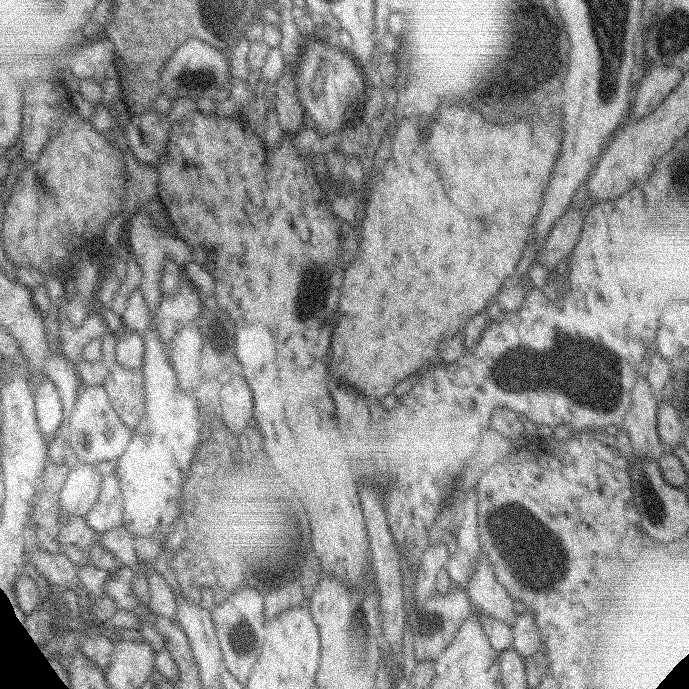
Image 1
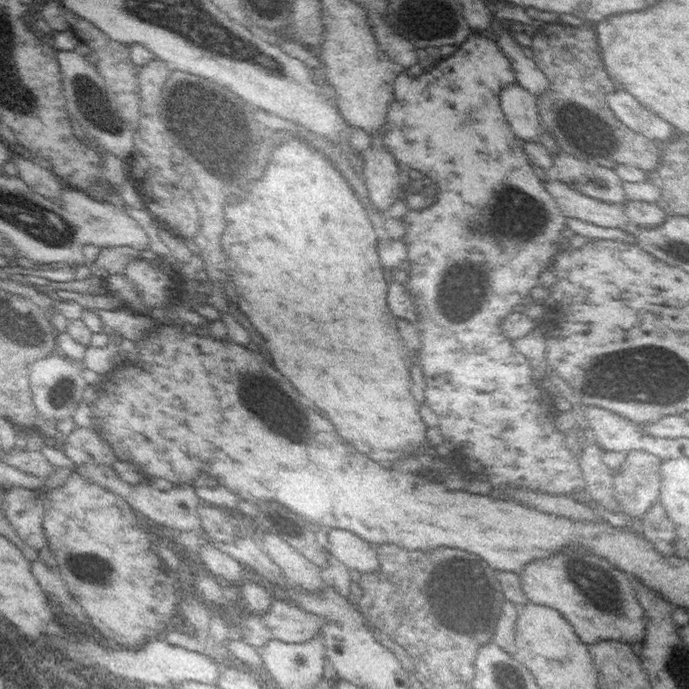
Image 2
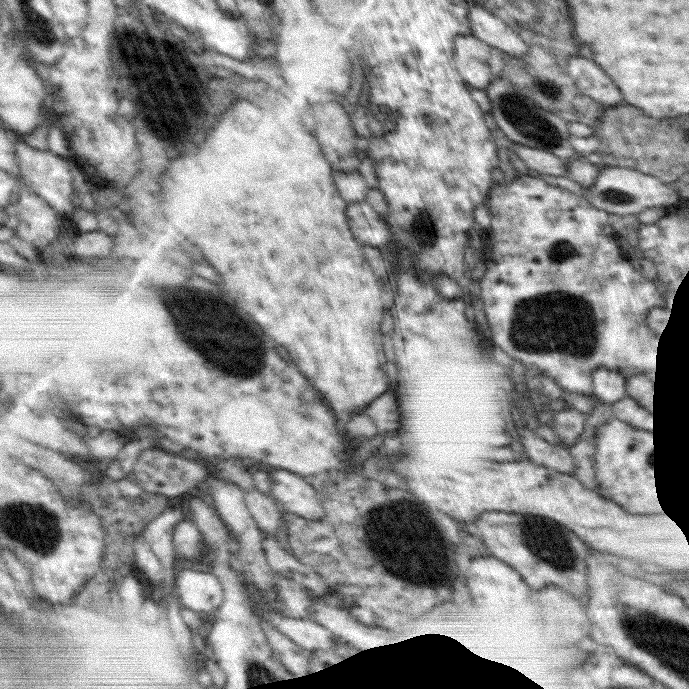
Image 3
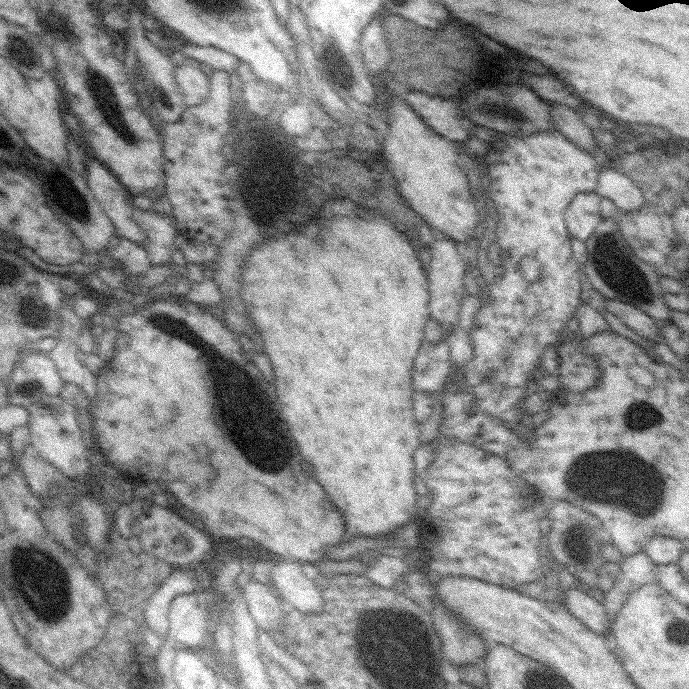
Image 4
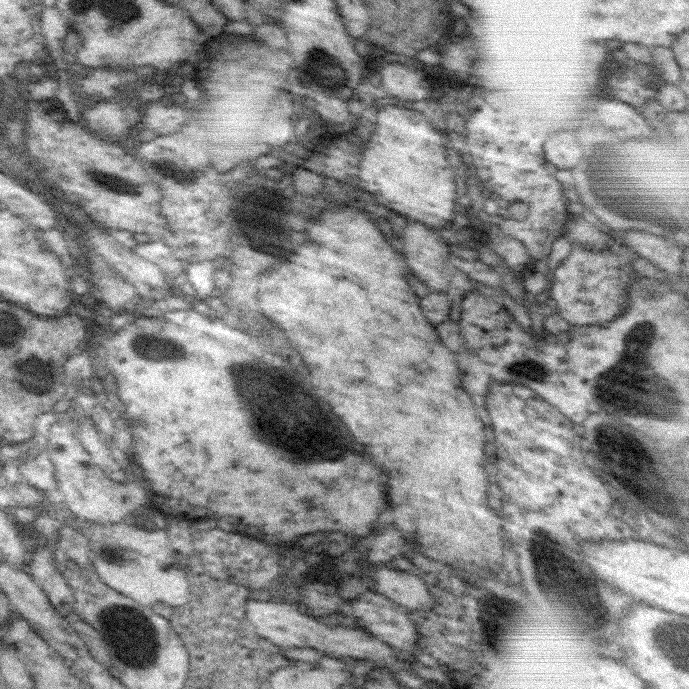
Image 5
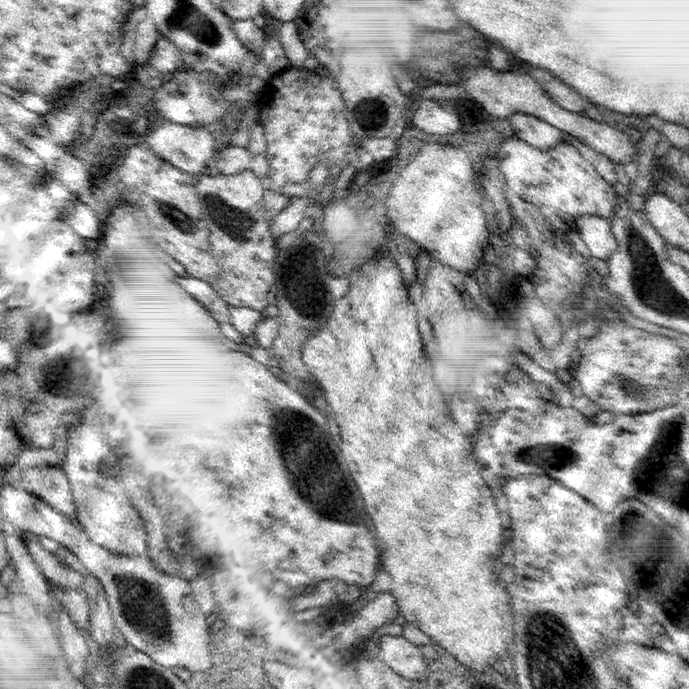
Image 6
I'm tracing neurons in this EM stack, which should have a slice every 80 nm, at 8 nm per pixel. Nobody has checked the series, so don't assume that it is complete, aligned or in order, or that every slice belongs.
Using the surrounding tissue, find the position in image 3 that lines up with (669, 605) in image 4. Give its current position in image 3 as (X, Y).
(642, 438)

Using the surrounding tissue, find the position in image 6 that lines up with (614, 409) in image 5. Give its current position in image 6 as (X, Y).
(645, 500)

